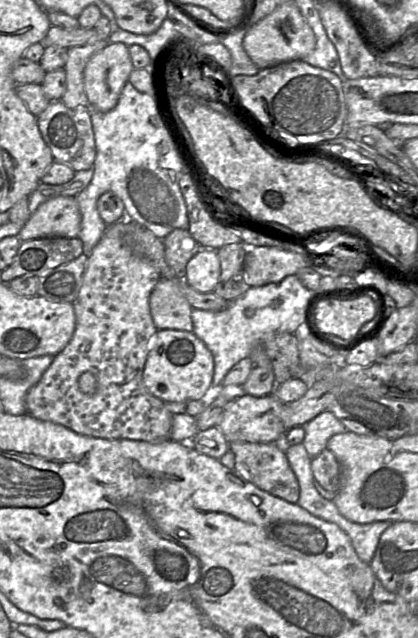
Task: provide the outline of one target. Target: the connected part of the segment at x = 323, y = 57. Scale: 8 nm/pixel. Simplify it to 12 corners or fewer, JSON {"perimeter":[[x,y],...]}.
{"perimeter":[[317,18],[314,51],[303,60],[311,66],[334,70],[343,81],[338,52]]}

